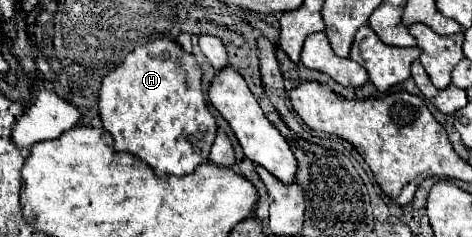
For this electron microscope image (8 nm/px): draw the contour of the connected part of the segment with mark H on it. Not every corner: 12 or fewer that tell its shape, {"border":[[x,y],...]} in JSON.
{"border":[[171,36],[103,78],[115,150],[191,174],[217,134],[203,70]]}

